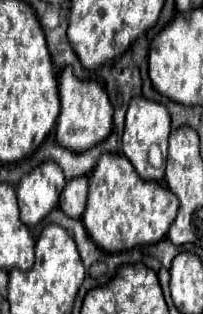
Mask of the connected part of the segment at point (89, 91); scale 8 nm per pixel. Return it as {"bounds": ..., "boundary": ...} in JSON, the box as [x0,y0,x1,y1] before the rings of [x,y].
{"bounds":[56,68,112,152],"boundary":[[[72,68],[60,76],[60,116],[56,124],[56,142],[72,152],[84,152],[108,138],[112,132],[112,104],[102,84],[78,80]]]}

